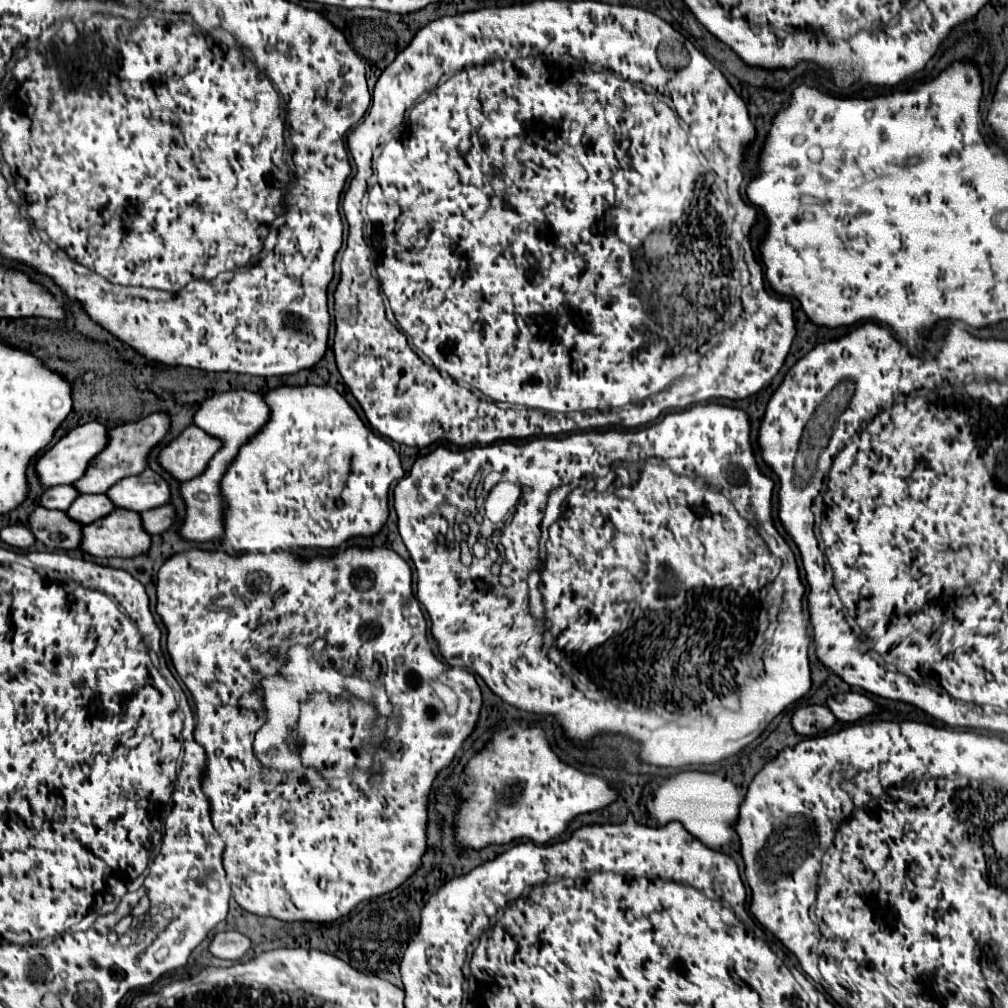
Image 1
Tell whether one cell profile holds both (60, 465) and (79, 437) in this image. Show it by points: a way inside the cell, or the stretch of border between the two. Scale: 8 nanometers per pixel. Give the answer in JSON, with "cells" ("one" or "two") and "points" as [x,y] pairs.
{"cells":"one","points":[[61,446]]}

